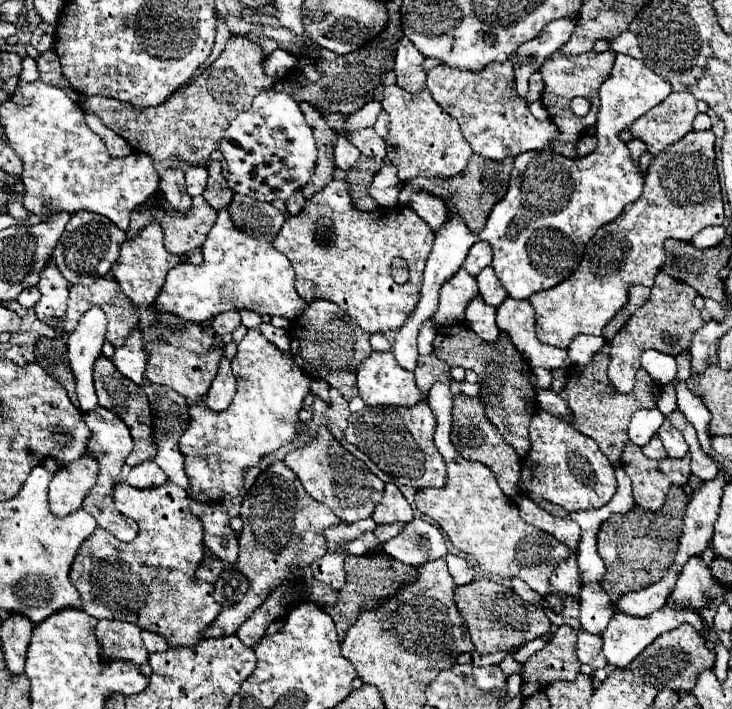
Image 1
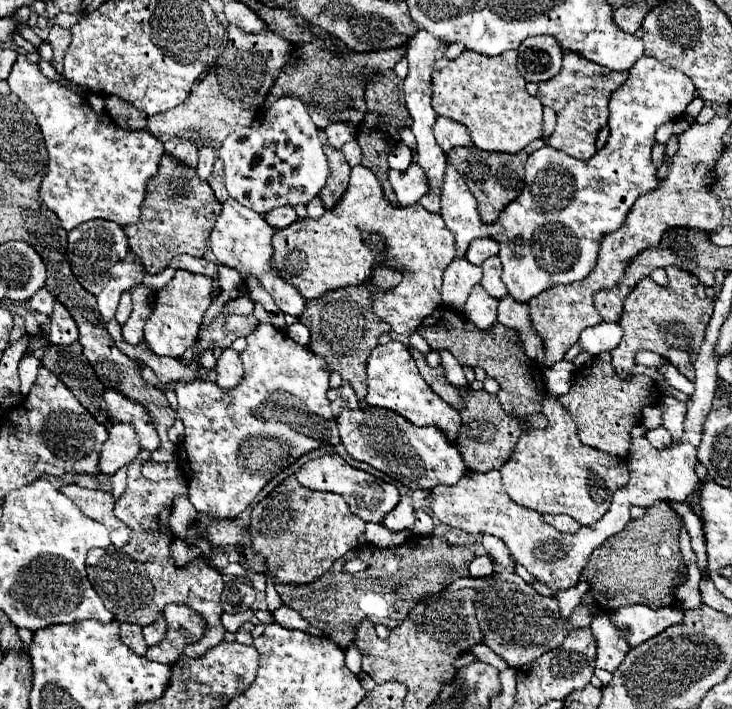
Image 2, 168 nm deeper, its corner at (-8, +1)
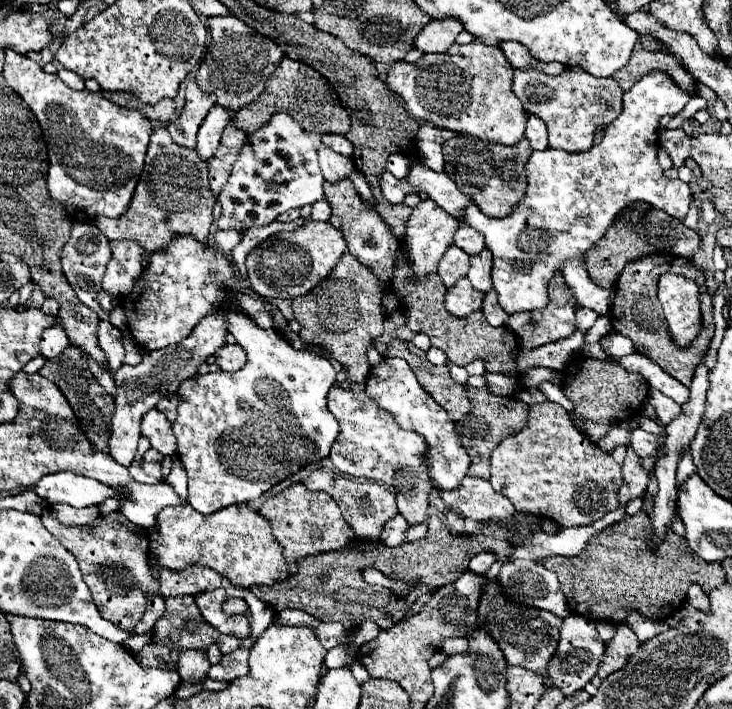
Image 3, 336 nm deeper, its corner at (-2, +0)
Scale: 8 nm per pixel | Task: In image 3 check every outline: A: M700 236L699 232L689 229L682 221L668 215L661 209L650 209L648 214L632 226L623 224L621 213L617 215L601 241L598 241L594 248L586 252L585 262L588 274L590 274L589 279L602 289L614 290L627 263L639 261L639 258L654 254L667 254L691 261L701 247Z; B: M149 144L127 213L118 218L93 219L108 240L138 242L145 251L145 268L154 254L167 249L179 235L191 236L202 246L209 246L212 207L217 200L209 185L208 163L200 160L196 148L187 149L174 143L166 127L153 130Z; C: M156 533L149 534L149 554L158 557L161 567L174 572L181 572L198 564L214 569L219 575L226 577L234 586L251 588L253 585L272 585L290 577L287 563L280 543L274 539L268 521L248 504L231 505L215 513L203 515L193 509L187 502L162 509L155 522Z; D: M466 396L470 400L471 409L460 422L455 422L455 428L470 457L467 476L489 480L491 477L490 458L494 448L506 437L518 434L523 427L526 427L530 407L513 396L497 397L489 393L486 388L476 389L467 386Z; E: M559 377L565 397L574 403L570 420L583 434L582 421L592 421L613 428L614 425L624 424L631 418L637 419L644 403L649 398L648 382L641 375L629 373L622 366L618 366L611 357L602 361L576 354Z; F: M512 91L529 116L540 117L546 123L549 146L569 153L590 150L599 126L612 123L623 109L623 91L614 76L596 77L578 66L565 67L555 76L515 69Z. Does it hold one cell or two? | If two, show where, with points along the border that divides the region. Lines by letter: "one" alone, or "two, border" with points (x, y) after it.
A: one
B: one
C: one
D: one
E: one
F: one

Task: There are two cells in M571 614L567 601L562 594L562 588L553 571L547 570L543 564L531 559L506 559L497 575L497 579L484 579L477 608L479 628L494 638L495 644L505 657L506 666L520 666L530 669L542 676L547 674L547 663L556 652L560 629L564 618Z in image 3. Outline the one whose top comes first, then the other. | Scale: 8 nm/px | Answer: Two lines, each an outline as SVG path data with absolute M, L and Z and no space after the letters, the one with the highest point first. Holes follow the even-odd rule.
M506 559L497 575L497 580L501 580L504 592L507 593L511 600L517 601L517 603L551 611L562 618L566 618L568 614L571 614L557 576L553 571L543 567L543 564L531 559Z
M484 579L479 595L477 622L479 628L494 638L505 657L507 667L520 666L542 676L547 674L547 663L556 652L564 618L551 611L517 603L504 592L501 580Z

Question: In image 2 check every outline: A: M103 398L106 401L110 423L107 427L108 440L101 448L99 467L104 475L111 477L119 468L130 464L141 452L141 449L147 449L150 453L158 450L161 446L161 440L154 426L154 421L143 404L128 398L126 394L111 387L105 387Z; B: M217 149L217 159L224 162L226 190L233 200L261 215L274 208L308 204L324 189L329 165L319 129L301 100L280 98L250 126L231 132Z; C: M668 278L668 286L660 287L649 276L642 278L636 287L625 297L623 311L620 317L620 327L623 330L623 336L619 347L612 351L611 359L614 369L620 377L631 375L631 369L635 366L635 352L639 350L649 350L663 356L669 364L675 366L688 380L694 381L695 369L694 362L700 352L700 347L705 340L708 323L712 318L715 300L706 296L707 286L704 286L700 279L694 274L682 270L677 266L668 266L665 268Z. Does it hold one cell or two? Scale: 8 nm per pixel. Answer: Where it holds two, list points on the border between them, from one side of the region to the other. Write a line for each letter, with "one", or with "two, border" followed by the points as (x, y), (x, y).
A: two, border (110, 422), (118, 420), (131, 423), (136, 432), (140, 449)
B: one
C: one

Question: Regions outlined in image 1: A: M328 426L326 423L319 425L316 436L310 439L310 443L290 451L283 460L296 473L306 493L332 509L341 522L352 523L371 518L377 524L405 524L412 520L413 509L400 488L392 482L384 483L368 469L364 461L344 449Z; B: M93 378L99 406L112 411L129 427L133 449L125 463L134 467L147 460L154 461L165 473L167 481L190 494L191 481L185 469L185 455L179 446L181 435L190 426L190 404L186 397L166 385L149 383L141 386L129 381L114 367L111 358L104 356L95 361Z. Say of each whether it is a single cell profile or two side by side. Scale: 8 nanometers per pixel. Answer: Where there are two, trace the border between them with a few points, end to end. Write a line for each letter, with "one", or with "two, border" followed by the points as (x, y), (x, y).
A: two, border (385, 483), (380, 499), (371, 512), (371, 517)
B: two, border (142, 386), (142, 391), (148, 399), (152, 423), (150, 437), (154, 452), (151, 459)

